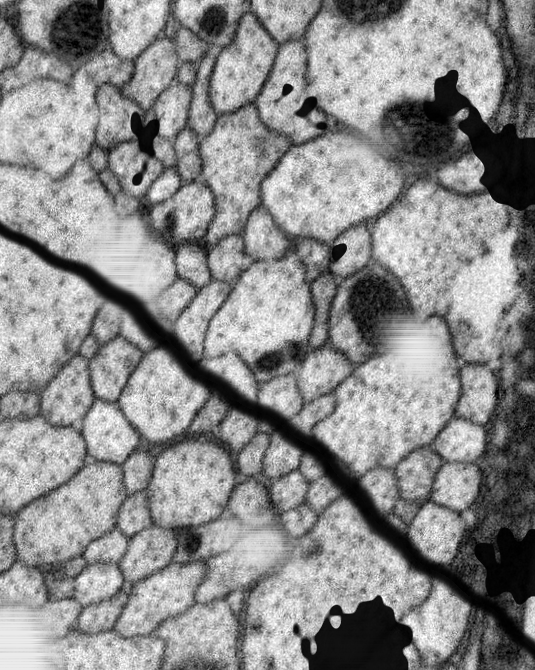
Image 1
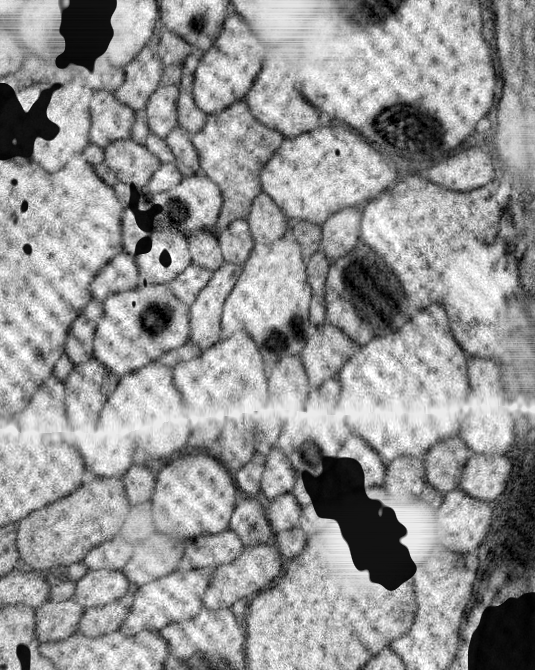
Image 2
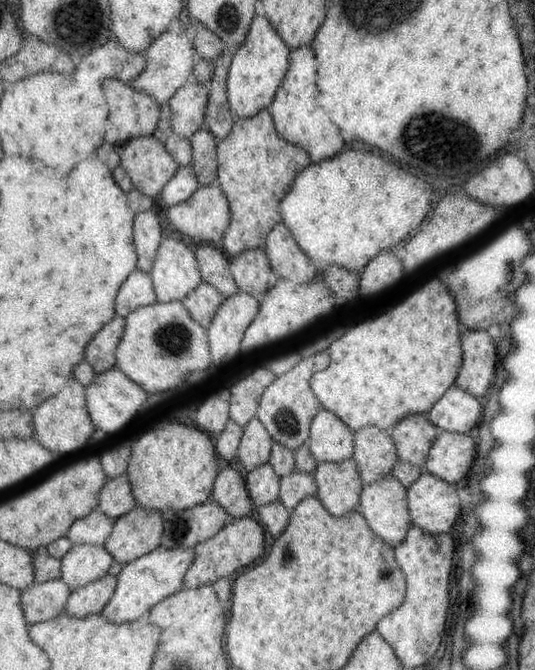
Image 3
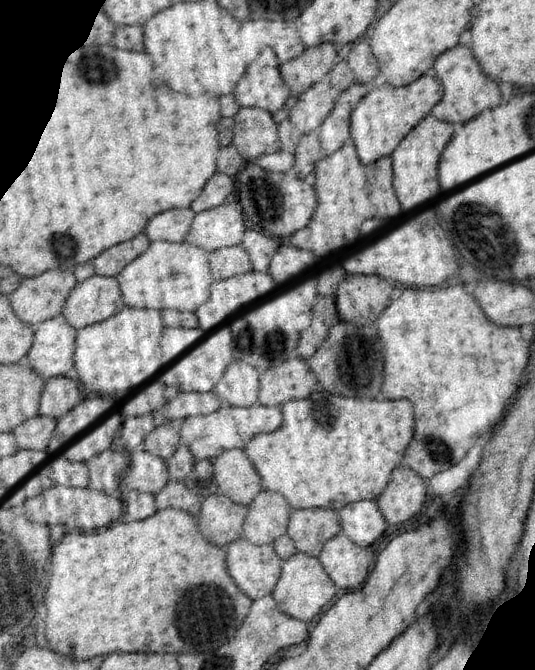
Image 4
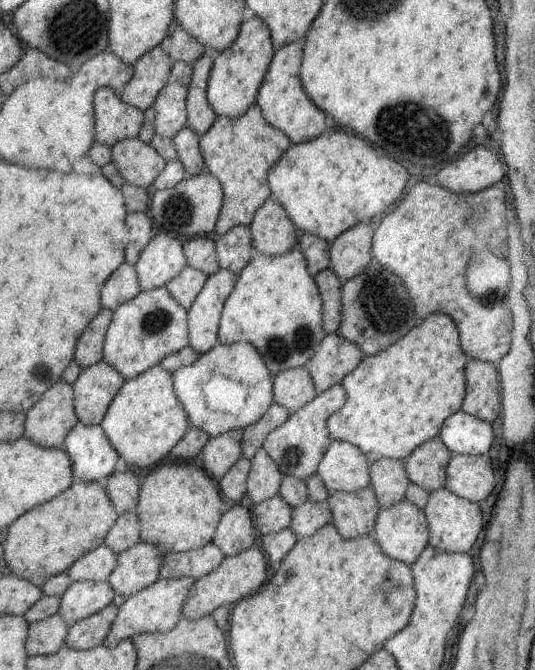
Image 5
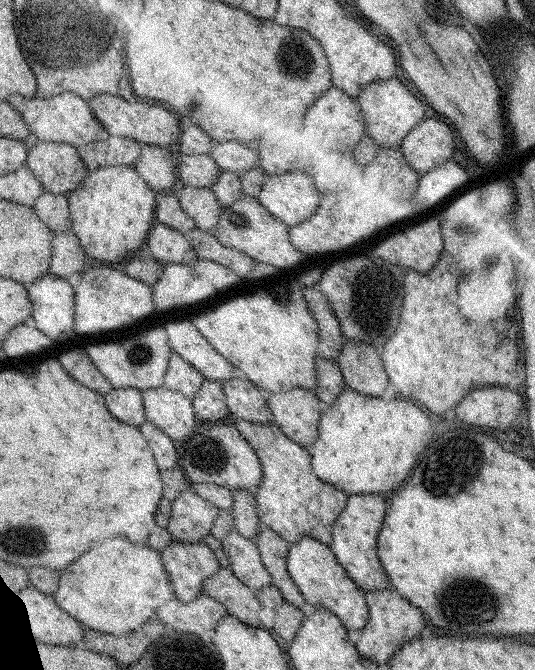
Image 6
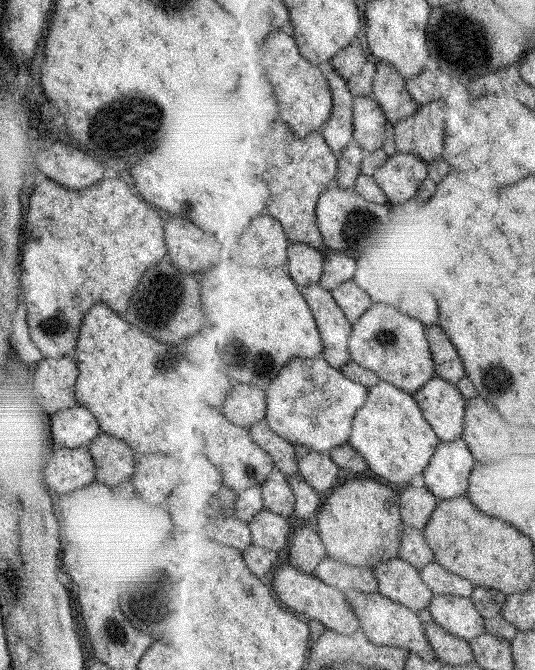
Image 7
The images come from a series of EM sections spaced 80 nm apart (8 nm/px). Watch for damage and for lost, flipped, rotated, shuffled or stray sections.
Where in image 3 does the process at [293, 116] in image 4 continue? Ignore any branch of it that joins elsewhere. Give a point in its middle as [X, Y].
[188, 105]

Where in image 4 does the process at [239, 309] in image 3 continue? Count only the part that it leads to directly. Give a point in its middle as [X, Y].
[226, 295]

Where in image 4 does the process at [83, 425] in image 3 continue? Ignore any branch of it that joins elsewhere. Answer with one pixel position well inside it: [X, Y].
[38, 299]

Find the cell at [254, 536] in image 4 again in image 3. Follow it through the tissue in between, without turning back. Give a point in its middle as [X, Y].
[374, 455]

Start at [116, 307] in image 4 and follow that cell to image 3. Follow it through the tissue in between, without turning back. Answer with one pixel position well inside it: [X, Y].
[111, 400]

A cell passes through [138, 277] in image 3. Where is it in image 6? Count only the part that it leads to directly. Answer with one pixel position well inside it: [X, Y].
[128, 405]

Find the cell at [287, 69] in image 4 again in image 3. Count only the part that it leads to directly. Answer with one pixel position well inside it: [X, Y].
[169, 60]

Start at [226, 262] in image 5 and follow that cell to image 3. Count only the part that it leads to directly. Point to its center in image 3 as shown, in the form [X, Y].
[251, 274]

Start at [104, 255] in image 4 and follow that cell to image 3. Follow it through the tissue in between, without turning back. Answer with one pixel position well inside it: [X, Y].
[100, 352]

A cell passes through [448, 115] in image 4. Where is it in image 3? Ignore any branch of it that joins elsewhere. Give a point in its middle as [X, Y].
[295, 12]

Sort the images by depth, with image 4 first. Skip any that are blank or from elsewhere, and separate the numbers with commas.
4, 7, 6, 5, 2, 1, 3

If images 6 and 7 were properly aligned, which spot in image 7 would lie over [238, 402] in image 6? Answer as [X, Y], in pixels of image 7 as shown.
[308, 262]

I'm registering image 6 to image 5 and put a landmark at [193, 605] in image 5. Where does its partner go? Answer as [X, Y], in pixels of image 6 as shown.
[104, 110]

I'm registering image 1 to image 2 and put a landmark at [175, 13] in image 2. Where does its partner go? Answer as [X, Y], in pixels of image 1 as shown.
[190, 11]

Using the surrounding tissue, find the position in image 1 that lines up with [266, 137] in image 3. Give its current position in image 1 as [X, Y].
[252, 126]

